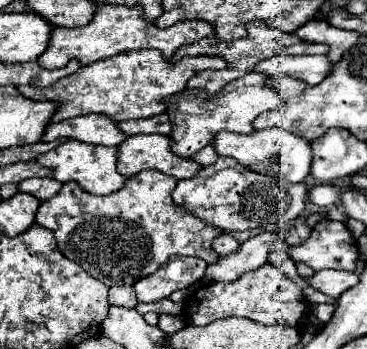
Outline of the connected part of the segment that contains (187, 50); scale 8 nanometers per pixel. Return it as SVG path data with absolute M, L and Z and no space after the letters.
M255 21L255 23L249 23L249 35L243 37L243 39L237 39L237 41L221 41L219 37L211 35L207 39L197 41L197 43L183 45L171 57L171 61L177 61L177 59L181 59L185 55L217 55L217 57L227 59L227 63L229 63L227 69L223 69L223 71L207 71L207 77L193 77L193 81L189 81L189 85L187 85L189 89L207 89L207 93L219 93L229 81L239 79L245 73L251 73L259 61L269 59L269 57L279 55L279 53L287 53L287 55L325 55L325 53L329 53L329 45L303 41L303 39L295 37L295 33L281 35L279 31L267 29L267 25L263 21Z

